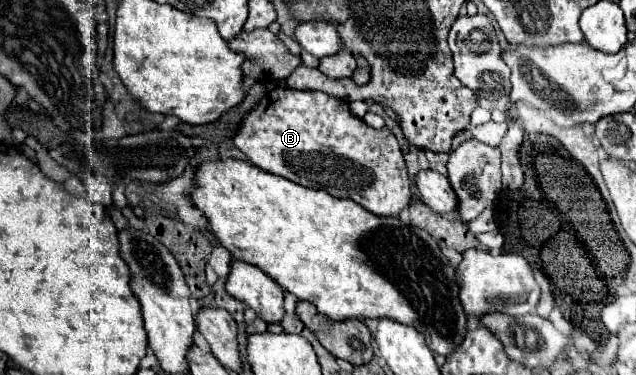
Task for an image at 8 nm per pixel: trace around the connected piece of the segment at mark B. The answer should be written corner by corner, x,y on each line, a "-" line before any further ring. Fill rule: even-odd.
277,87
267,97
263,97
259,105
247,115
233,141
235,147
241,149
255,167
285,177
303,187
323,189
333,197
353,199
373,215
397,217
401,209
409,207
413,197
405,159
395,135
387,127
377,131
371,129
361,119
351,115
349,105
345,101
337,97
329,97
327,93

